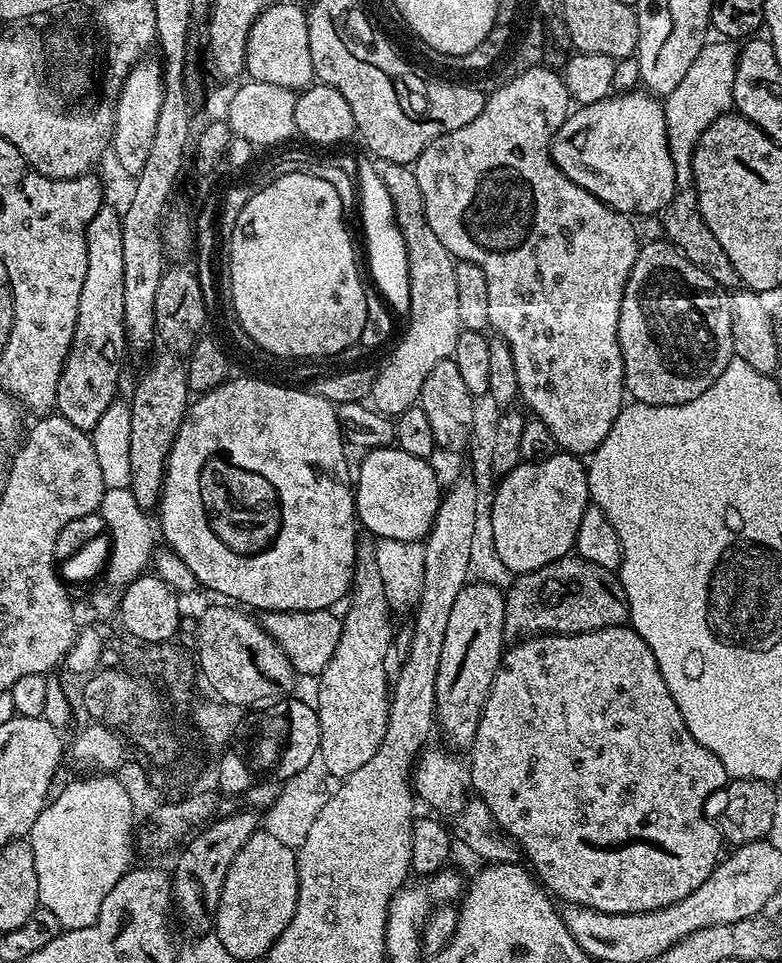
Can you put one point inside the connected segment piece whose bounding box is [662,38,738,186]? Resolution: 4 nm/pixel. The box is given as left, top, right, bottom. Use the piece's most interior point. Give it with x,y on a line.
705,94

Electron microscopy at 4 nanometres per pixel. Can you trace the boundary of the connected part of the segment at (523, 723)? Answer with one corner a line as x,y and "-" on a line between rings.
631,626
590,630
573,636
533,636
513,643
502,657
502,667
484,703
470,755
470,784
475,795
490,806
490,814
496,819
497,828
516,841
536,879
557,901
564,900
565,905
577,904
610,914
665,908
686,898
686,894
694,894
694,890
698,890
698,886
710,878
721,859
720,830
713,821
711,824
704,820
704,807
720,787
721,791
729,783
730,777
722,762
718,762
718,758
714,758
714,754
710,754
710,750
706,750
706,746
702,746
694,734
686,730
686,722
674,698
670,698
670,690
666,690
666,682
658,670
658,662
650,646
646,646
644,639

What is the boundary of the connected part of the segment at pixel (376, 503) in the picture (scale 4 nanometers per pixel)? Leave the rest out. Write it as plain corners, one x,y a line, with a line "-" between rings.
398,447
374,448
363,453
364,461
360,469
354,472
354,495
356,498
356,518
361,529
373,532
379,539
398,539
399,542
420,542
427,537
432,528
434,518
438,514
438,506
442,495
440,480
431,468
431,463
422,458
414,458
414,454
406,454
406,450

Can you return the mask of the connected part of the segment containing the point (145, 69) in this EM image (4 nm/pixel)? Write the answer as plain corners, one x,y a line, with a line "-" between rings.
142,58
137,64
132,65
132,69
128,71
128,77
122,82
120,91
115,97
112,113
110,149
118,158
119,165
135,177
139,175
146,163
146,158
149,157
164,92
164,74
161,61
148,59

